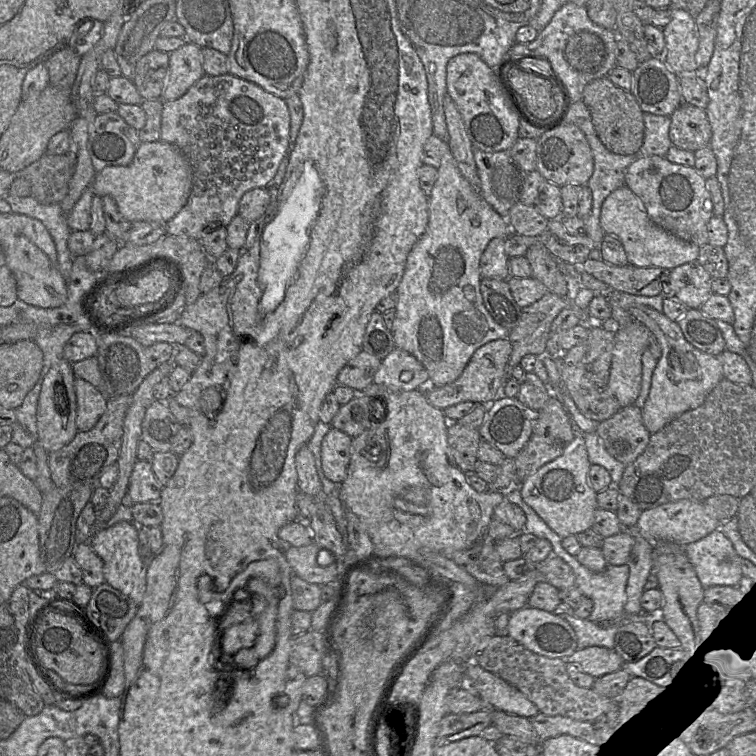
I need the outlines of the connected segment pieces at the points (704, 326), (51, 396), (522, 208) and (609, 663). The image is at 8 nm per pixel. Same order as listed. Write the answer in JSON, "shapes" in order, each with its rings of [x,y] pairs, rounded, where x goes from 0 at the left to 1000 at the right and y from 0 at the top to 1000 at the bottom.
{"shapes":[[[[910,409],[897,429],[906,448],[921,462],[944,471],[962,464],[948,425],[933,418],[925,409]]],[[[82,474],[66,487],[57,501],[48,545],[49,585],[62,598],[86,590],[97,582],[103,571],[99,560],[102,549],[102,525],[98,512],[99,500],[95,480]]],[[[688,266],[675,276],[671,291],[681,308],[701,313],[712,313],[726,292],[706,271],[697,271]]],[[[794,854],[763,858],[745,873],[749,877],[762,878],[771,889],[787,898],[823,885],[825,878],[825,873],[813,858]]]]}

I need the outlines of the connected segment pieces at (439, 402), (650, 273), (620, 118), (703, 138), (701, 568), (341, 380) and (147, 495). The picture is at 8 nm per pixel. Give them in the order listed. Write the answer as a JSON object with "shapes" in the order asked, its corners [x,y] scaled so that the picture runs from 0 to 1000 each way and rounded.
{"shapes":[[[[657,448],[634,459],[623,471],[610,496],[598,507],[583,512],[566,509],[558,517],[567,533],[582,542],[610,532],[626,532],[647,537],[655,529],[661,511],[668,509],[669,483],[677,467],[673,448]]],[[[780,341],[774,344],[770,349],[758,349],[758,351],[769,351],[769,357],[782,362],[788,369],[804,376],[816,385],[821,385],[841,392],[865,393],[876,390],[878,378],[884,373],[886,366],[886,357],[874,353],[844,353],[840,351],[833,351],[832,348],[827,352],[815,352],[800,347],[799,344],[784,344]]],[[[804,102],[792,103],[775,112],[771,135],[778,142],[788,176],[808,201],[819,205],[837,205],[847,200],[852,188],[852,148],[833,120],[815,114]]],[[[902,136],[886,156],[889,192],[915,201],[938,193],[942,169],[930,143]]],[[[948,698],[905,724],[931,779],[954,774],[978,776],[984,763],[981,738],[954,701]]],[[[480,462],[463,476],[447,495],[447,509],[456,509],[471,519],[480,519],[493,504],[505,476]]],[[[181,608],[169,643],[169,653],[177,665],[209,664],[214,640],[208,635],[200,612]]]]}

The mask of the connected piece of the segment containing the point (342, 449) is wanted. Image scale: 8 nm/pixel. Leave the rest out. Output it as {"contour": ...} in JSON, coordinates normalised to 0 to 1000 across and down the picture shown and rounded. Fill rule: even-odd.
{"contour":[[[438,565],[425,586],[425,616],[433,634],[450,642],[459,630],[466,579]]]}

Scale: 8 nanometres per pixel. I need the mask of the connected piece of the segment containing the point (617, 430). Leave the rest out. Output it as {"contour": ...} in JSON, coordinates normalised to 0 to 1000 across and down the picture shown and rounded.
{"contour":[[[839,536],[821,540],[810,552],[790,561],[788,573],[803,598],[827,616],[852,598],[861,575],[851,561],[848,541]]]}

